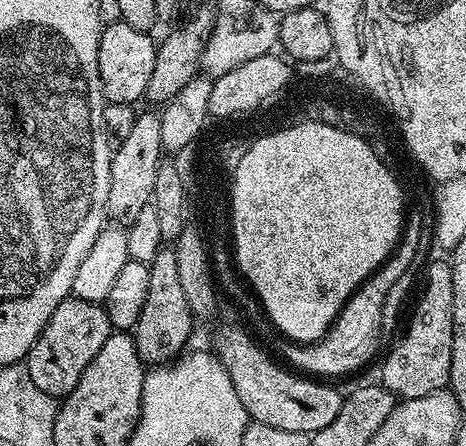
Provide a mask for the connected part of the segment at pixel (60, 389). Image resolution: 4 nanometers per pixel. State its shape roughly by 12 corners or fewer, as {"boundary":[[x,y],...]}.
{"boundary":[[67,296],[29,350],[29,378],[62,398],[113,329],[103,304]]}

